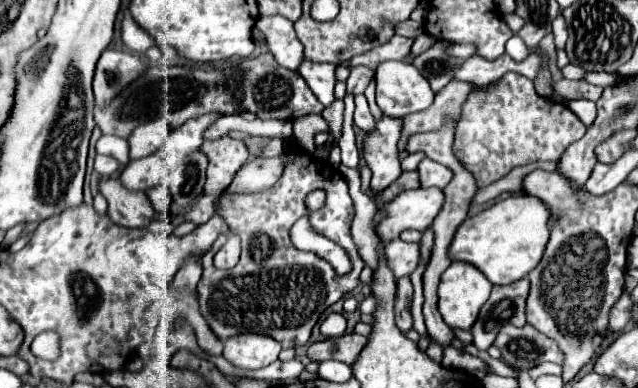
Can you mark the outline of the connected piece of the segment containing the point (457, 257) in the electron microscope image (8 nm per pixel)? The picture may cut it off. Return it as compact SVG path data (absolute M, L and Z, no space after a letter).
M508 197L482 213L468 217L458 227L448 247L448 257L450 261L466 261L474 265L488 281L492 281L492 285L508 285L526 277L542 259L544 247L550 239L548 219L550 213L538 197Z

